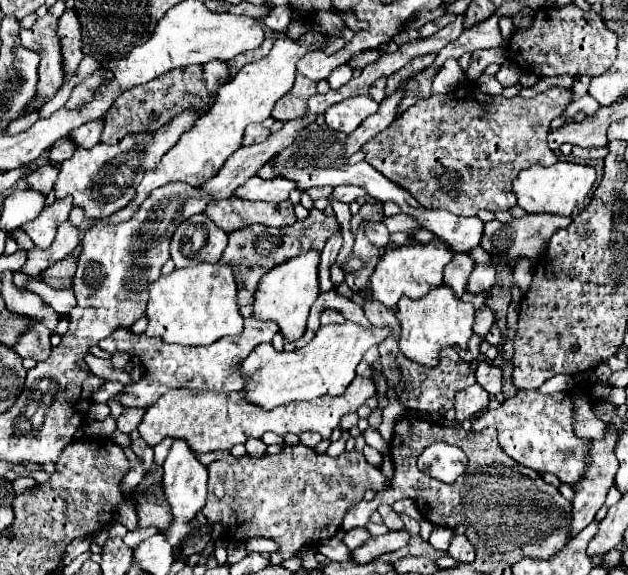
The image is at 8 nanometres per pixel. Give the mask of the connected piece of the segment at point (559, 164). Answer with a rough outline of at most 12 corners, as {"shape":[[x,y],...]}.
{"shape":[[534,165],[514,179],[526,213],[572,215],[596,181],[588,165]]}

